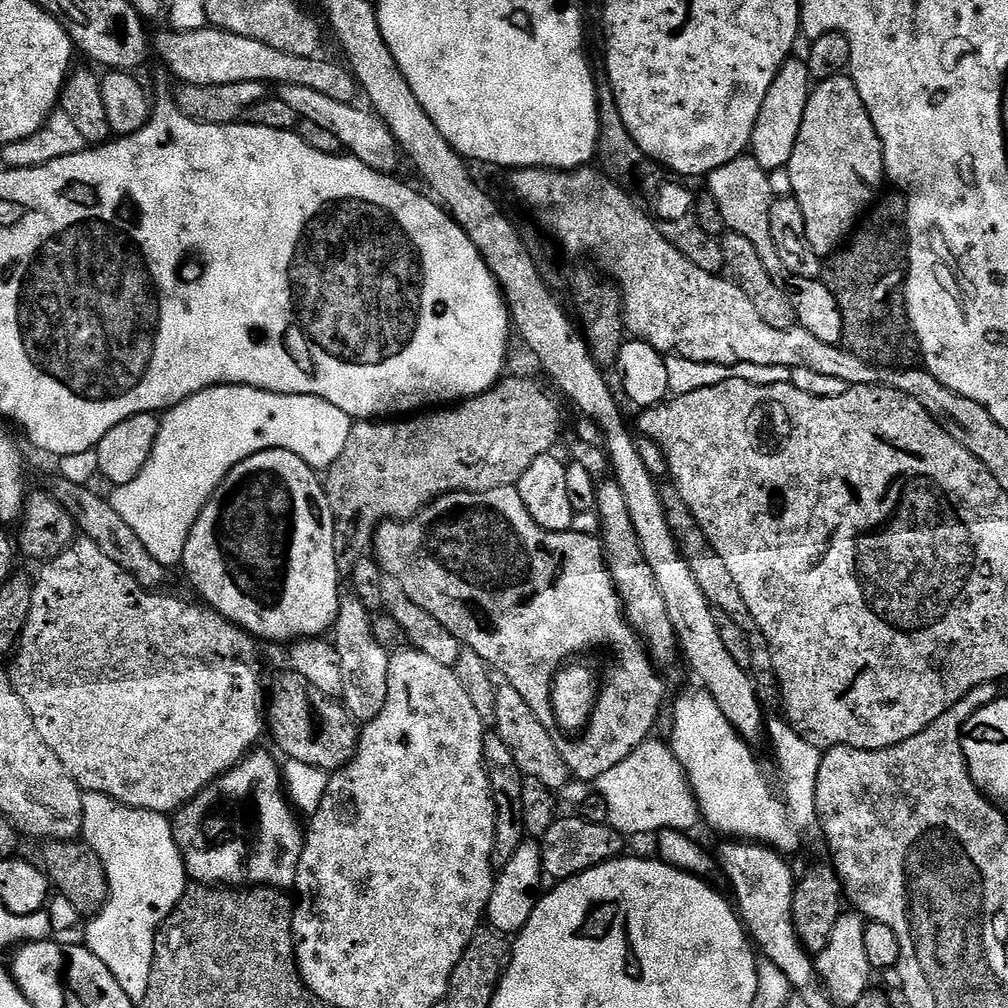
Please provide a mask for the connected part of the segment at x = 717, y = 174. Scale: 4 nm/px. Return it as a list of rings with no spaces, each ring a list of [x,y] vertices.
[[[745,154],[708,173],[706,191],[712,195],[714,202],[718,202],[725,229],[742,234],[742,238],[754,245],[754,250],[758,250],[758,258],[762,258],[762,266],[766,266],[766,270],[770,270],[770,278],[778,282],[778,290],[782,290],[782,294],[786,294],[786,298],[794,302],[797,325],[810,330],[810,334],[814,334],[814,338],[819,338],[822,342],[840,344],[844,339],[844,327],[834,294],[830,294],[823,279],[795,276],[782,262],[782,258],[778,258],[778,246],[774,246],[774,234],[770,234],[770,210],[774,197],[770,190],[768,173],[751,154]]]

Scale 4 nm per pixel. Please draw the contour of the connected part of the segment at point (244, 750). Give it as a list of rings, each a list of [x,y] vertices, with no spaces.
[[[87,538],[77,539],[61,556],[56,556],[47,561],[41,568],[44,569],[41,570],[40,577],[35,577],[34,580],[32,605],[30,606],[30,614],[26,618],[26,626],[22,630],[20,642],[16,645],[15,653],[11,657],[11,660],[13,659],[12,664],[10,663],[12,688],[18,694],[18,698],[22,698],[22,702],[26,702],[26,710],[30,710],[30,718],[34,718],[34,730],[38,730],[38,734],[42,734],[42,742],[46,742],[46,746],[50,746],[50,750],[54,750],[54,754],[58,754],[58,762],[62,762],[62,766],[66,766],[66,774],[70,774],[70,778],[74,778],[74,782],[81,790],[109,796],[120,804],[125,804],[131,808],[172,814],[183,808],[185,804],[190,803],[203,788],[213,784],[217,778],[236,767],[245,756],[249,755],[259,745],[256,743],[259,742],[260,735],[265,735],[266,732],[266,688],[264,692],[264,680],[260,677],[260,652],[256,649],[258,647],[257,641],[249,636],[244,629],[237,624],[231,624],[224,616],[220,616],[213,608],[207,607],[203,603],[191,604],[190,601],[183,600],[180,596],[167,596],[164,590],[145,588],[129,572],[122,570],[122,566],[118,566],[118,562],[110,562],[110,558],[106,558],[106,554],[102,554],[102,550],[98,550],[98,546],[94,546],[94,542]]]

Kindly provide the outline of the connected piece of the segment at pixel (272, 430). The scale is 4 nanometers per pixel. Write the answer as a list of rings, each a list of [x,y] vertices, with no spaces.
[[[219,384],[216,388],[207,388],[181,404],[175,404],[160,416],[160,433],[154,442],[152,457],[142,466],[142,474],[134,482],[116,486],[111,498],[114,510],[126,518],[130,530],[142,538],[142,546],[158,558],[165,566],[179,565],[184,559],[186,542],[194,522],[206,502],[218,490],[218,486],[228,477],[230,470],[246,458],[262,450],[281,448],[290,450],[317,470],[326,470],[342,450],[346,450],[346,438],[350,438],[353,417],[347,416],[338,406],[330,406],[317,396],[302,394],[278,394],[261,388],[251,388],[245,384]]]

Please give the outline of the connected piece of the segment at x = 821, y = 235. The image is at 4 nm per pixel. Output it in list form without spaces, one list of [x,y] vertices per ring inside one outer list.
[[[851,75],[819,81],[811,89],[787,169],[792,195],[798,206],[802,206],[802,218],[806,218],[806,242],[814,254],[827,258],[853,235],[858,221],[877,203],[880,187],[886,184],[882,142],[878,138],[878,130],[874,130],[874,122],[870,122],[866,102],[862,102],[862,94],[858,94],[858,86],[854,86]]]

